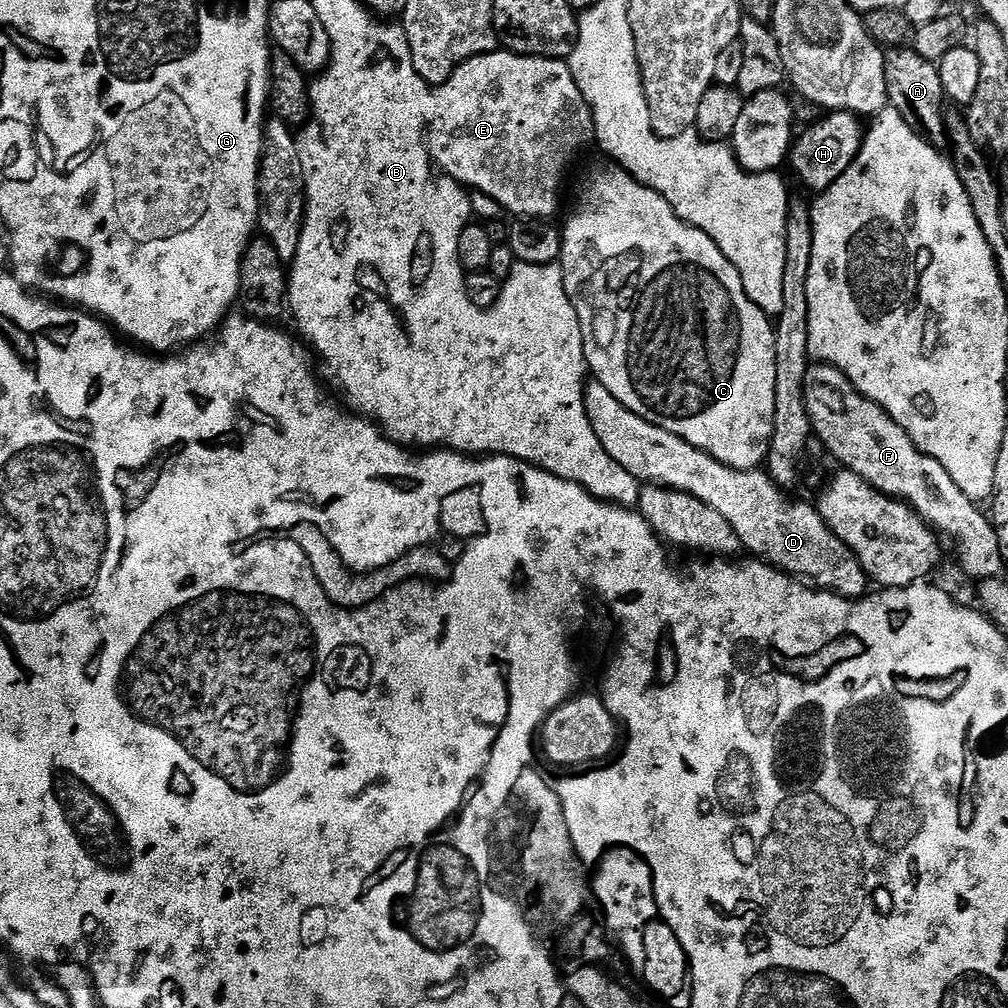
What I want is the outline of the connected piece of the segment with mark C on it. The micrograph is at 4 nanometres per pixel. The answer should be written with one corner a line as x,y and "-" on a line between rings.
619,166
600,168
588,180
588,185
580,192
580,205
576,213
562,228
560,241
559,266
564,272
566,294
578,314
578,322
582,326
584,339
584,359
589,373
622,402
626,410
638,414
646,422
659,428
670,430
678,438
690,442
698,450
710,454
718,462
736,468
740,472
751,472
759,469
768,459
770,441
774,430
774,382
776,381
776,363
774,362
774,338
776,329
773,321
761,308
753,302
742,286
742,278
738,270
718,250
718,246
705,232
686,223
654,190
638,181

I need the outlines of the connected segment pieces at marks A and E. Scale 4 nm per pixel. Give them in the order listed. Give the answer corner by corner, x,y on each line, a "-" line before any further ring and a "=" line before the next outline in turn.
897,47
885,55
884,69
889,105
906,118
906,122
924,141
943,149
948,144
948,127
944,124
946,97
937,65
923,60
911,47
=
507,50
487,52
484,56
475,56
460,64
452,72
452,77
439,85
432,93
432,108
434,111
430,116
430,123
426,133
426,143
432,157
432,163
445,176
460,181
465,188
473,193
482,192
500,204
501,209
513,212
516,218
532,218
528,216
552,216
560,208
560,187
564,184
564,175
568,167
576,160
576,155
587,146
593,143
596,130
596,121
592,118
592,109
584,101
584,96
578,90
578,86
572,77
572,70
564,60
547,60
541,56
518,56

